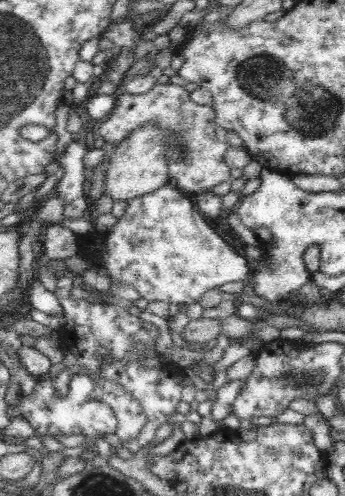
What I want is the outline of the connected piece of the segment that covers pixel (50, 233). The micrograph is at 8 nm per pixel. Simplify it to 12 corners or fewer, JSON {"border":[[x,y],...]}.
{"border":[[52,224],[43,241],[45,259],[78,254],[77,234]]}

